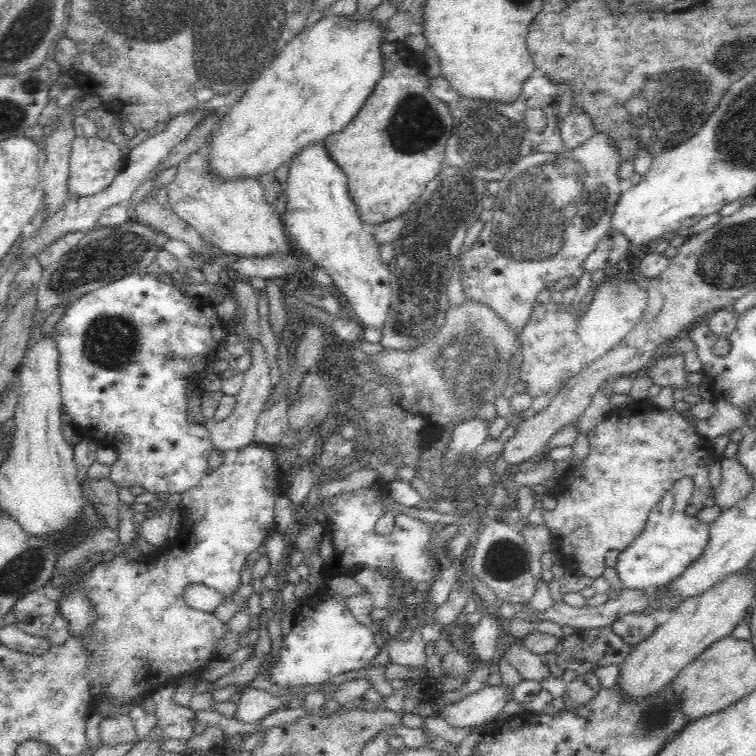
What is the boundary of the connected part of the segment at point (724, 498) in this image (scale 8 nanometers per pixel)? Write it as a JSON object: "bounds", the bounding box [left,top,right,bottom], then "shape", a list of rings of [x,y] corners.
{"bounds":[713,458,755,512],"shape":[[[721,458],[720,470],[722,482],[715,489],[713,506],[722,512],[748,495],[755,488],[755,482],[736,458]]]}

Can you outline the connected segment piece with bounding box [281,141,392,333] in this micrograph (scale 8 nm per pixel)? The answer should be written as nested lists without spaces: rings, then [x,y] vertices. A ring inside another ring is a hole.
[[[322,141],[307,146],[289,163],[284,192],[287,195],[287,207],[281,219],[293,247],[310,257],[314,265],[326,270],[334,284],[332,288],[337,291],[336,296],[340,300],[346,299],[346,304],[352,307],[350,315],[354,321],[364,329],[380,329],[383,333],[390,312],[391,272],[378,253],[378,244],[373,237],[375,225],[362,220],[358,215],[358,209],[348,195],[348,177],[326,153]]]

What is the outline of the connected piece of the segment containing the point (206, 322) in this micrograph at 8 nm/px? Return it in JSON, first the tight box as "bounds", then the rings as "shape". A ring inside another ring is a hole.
{"bounds":[50,272,228,494],"shape":[[[140,272],[126,275],[120,280],[105,284],[102,288],[94,290],[78,298],[66,308],[52,332],[50,339],[56,343],[59,355],[58,381],[60,381],[60,398],[64,404],[64,410],[71,418],[71,424],[76,426],[83,438],[92,439],[99,444],[109,445],[117,451],[116,461],[108,467],[108,478],[116,487],[126,487],[131,490],[133,487],[140,487],[143,492],[154,494],[182,494],[189,488],[195,487],[207,473],[208,458],[214,450],[209,431],[202,423],[190,424],[186,419],[188,412],[188,392],[191,384],[201,384],[202,377],[194,371],[192,362],[202,356],[212,356],[216,348],[222,348],[225,337],[228,335],[225,323],[221,321],[214,311],[213,304],[207,300],[197,298],[193,295],[185,295],[183,291],[176,290],[172,286],[158,279],[158,275],[149,272]]]}

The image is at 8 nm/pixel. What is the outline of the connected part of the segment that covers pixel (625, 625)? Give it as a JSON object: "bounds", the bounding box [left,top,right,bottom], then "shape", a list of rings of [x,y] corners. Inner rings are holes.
{"bounds":[610,612,658,646],"shape":[[[628,612],[628,614],[618,616],[610,627],[612,627],[614,634],[622,638],[626,645],[633,646],[642,642],[644,638],[648,638],[658,624],[651,614]]]}

